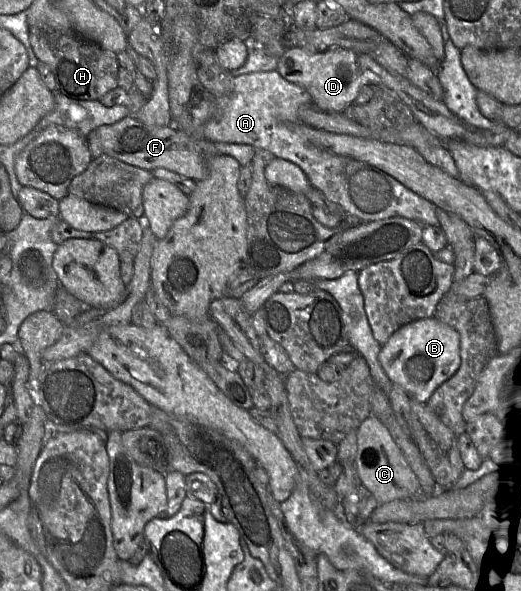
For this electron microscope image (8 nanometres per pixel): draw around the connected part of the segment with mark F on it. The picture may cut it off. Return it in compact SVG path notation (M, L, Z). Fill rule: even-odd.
M127 116L116 123L92 130L87 136L87 145L93 158L106 154L128 165L149 171L166 169L196 182L207 175L205 159L197 151L193 139L175 126L148 125L134 116Z

